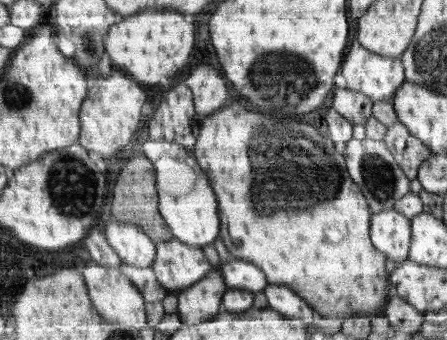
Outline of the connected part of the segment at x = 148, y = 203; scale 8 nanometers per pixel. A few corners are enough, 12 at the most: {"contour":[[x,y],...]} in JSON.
{"contour":[[144,154],[122,168],[111,212],[156,241],[175,238],[158,212],[157,172]]}

